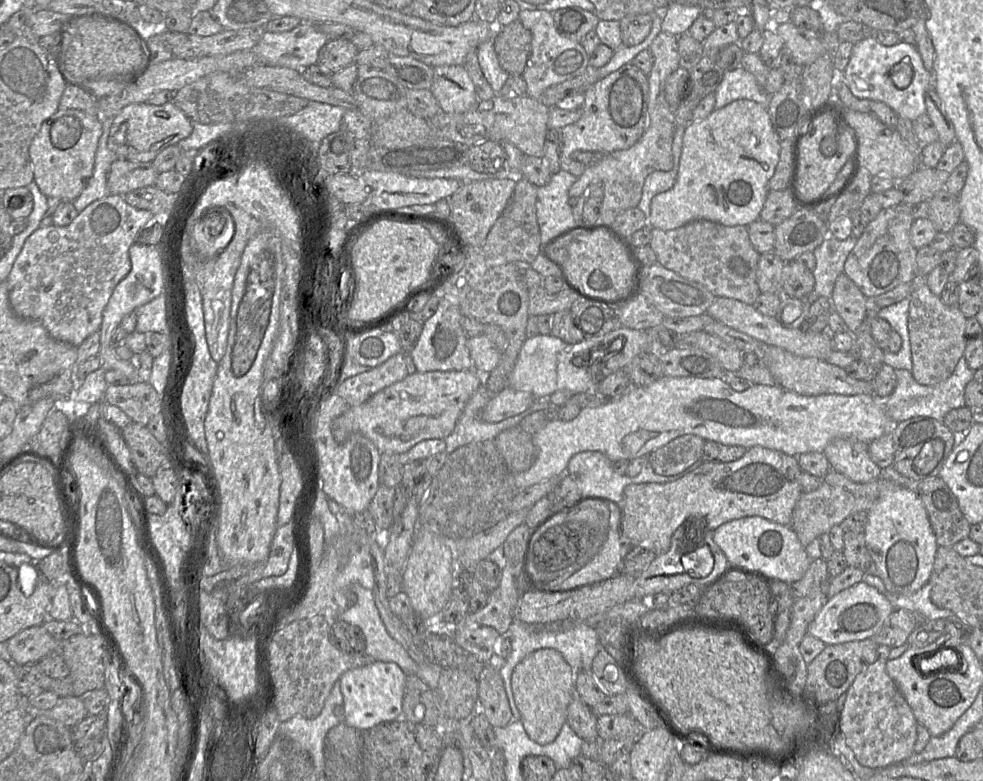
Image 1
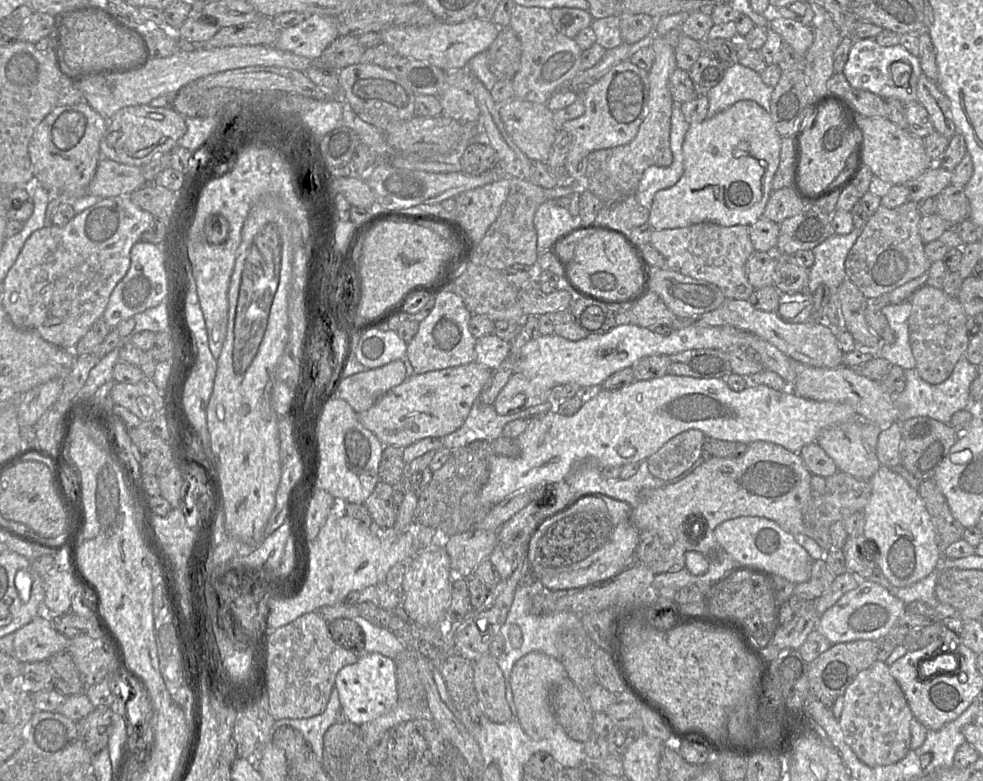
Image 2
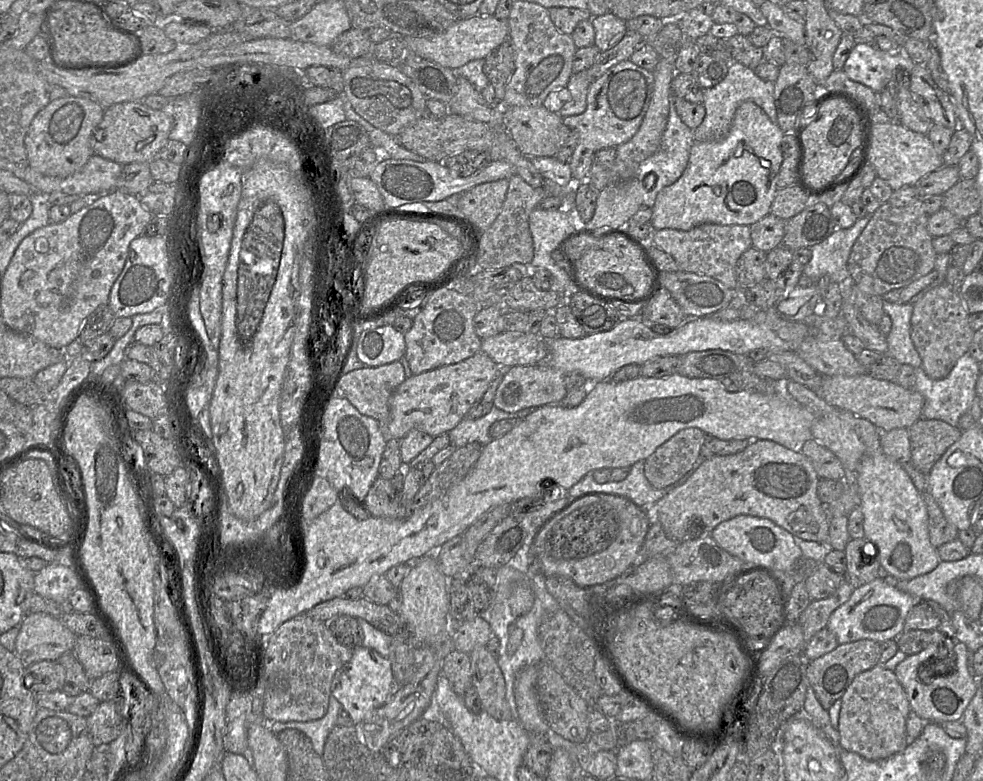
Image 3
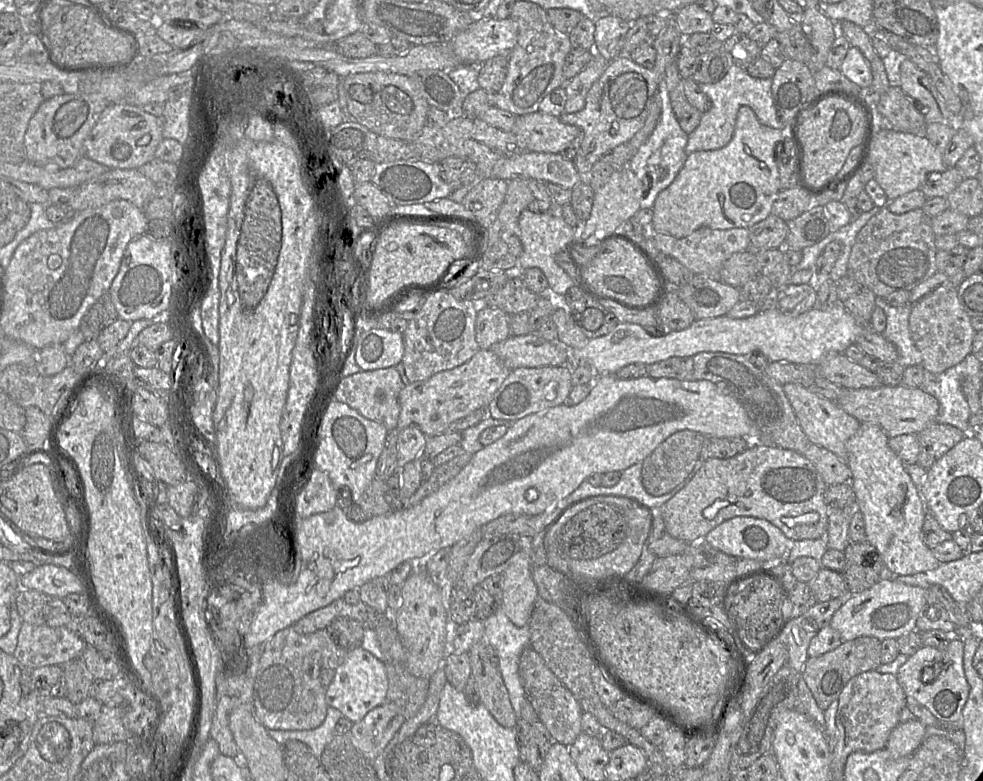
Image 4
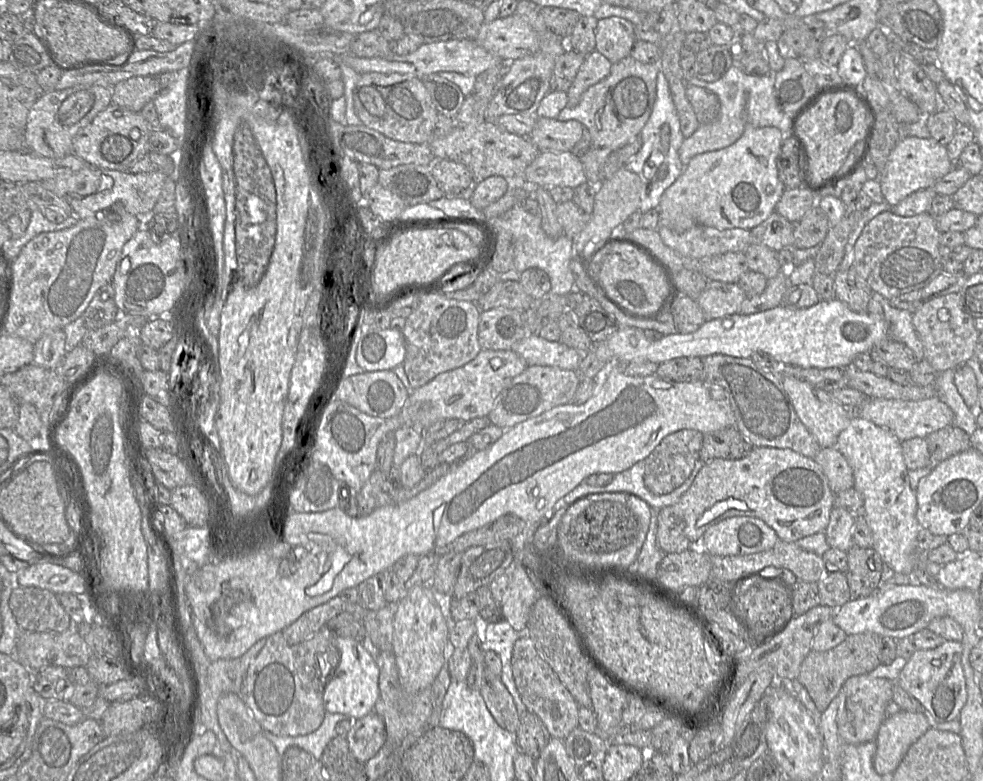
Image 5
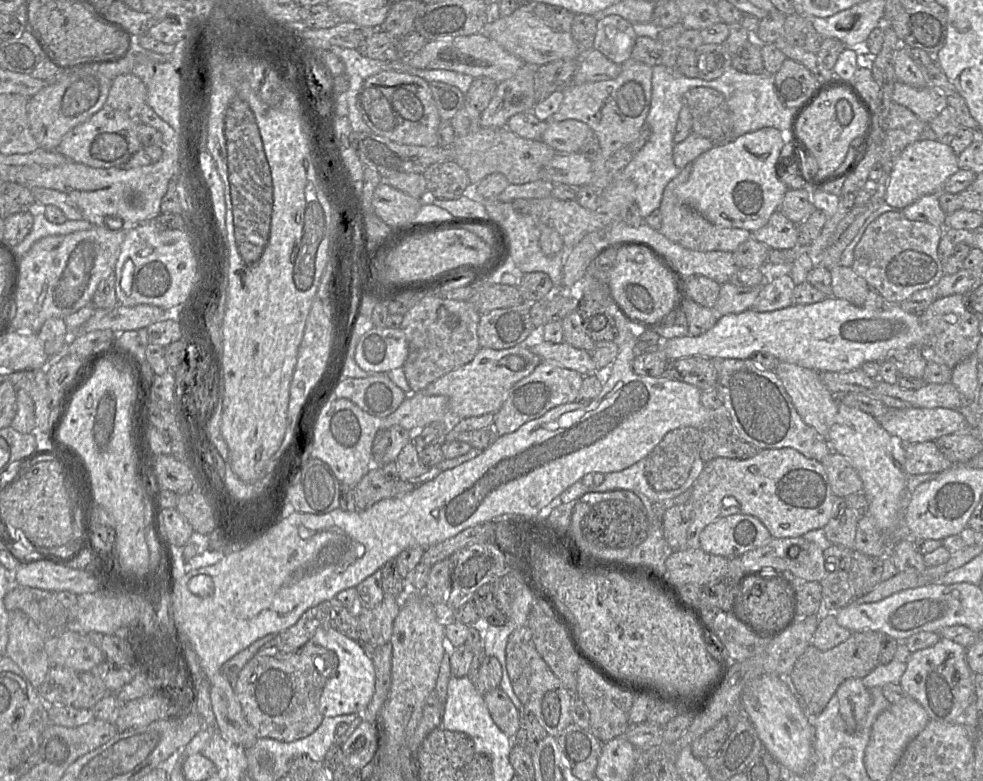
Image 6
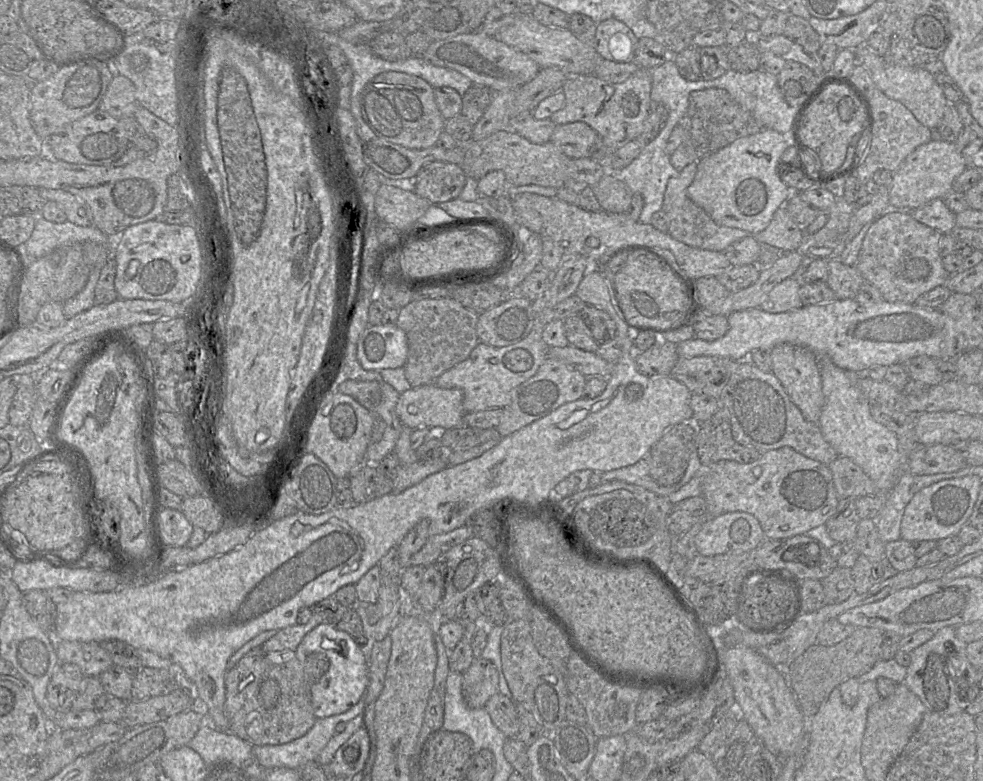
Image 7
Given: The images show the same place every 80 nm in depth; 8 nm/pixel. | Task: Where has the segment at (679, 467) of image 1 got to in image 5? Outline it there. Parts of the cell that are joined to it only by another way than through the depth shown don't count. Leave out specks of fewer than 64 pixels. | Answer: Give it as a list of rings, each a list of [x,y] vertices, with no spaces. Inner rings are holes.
[[[683,429],[671,433],[644,459],[646,466],[644,482],[647,489],[655,495],[665,495],[679,488],[691,475],[700,459],[700,450],[704,435],[697,430]]]

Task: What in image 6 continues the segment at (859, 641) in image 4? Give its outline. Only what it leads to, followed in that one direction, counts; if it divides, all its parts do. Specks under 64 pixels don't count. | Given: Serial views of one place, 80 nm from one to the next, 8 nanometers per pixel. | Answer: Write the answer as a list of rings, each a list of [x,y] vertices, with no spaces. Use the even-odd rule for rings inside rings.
[[[875,631],[852,632],[846,641],[832,649],[821,651],[813,645],[807,647],[795,662],[788,677],[803,697],[810,713],[819,715],[844,680],[862,679],[880,664],[882,635],[886,634]]]

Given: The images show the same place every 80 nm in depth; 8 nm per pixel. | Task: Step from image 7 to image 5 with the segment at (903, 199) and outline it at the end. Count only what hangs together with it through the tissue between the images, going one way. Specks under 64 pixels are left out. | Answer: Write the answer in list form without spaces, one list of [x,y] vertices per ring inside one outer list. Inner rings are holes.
[[[901,137],[891,150],[878,178],[884,201],[895,206],[915,191],[932,188],[953,167],[954,163],[949,159],[946,147],[933,138]]]

